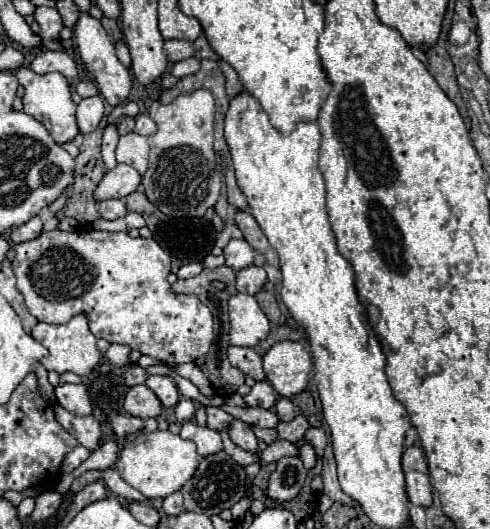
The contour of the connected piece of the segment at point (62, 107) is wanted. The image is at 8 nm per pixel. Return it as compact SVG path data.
M20 67L16 71L16 77L18 77L20 85L24 85L24 97L22 97L24 113L28 113L36 121L40 121L50 131L50 135L56 143L72 141L80 131L78 131L78 125L76 125L76 105L72 101L70 83L66 81L66 77L60 75L60 73L38 75L28 67Z

